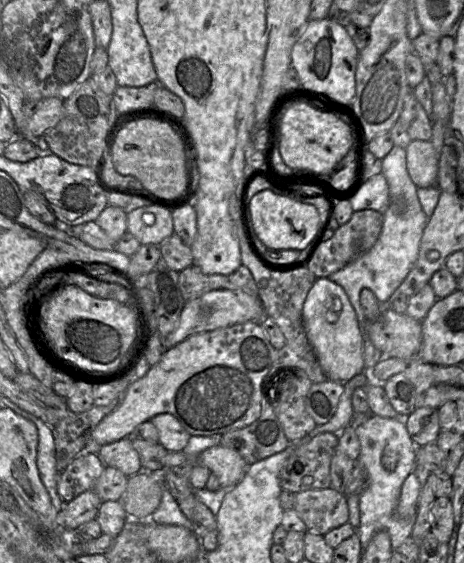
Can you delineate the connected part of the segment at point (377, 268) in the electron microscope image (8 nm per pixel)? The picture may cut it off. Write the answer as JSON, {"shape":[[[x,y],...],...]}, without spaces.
{"shape":[[[394,145],[382,159],[381,173],[385,176],[389,187],[390,203],[383,213],[383,226],[376,243],[367,253],[328,277],[344,289],[363,329],[367,321],[360,303],[361,290],[370,289],[379,302],[385,302],[391,297],[417,260],[420,240],[429,219],[417,197],[418,187],[413,183],[407,171],[406,149]]]}

